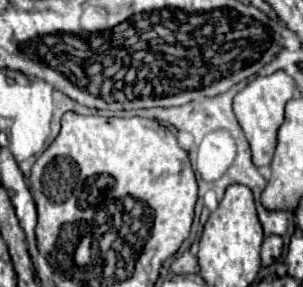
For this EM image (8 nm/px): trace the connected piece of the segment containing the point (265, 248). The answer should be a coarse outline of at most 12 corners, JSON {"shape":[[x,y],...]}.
{"shape":[[266,237],[262,243],[262,265],[282,255],[282,237]]}

